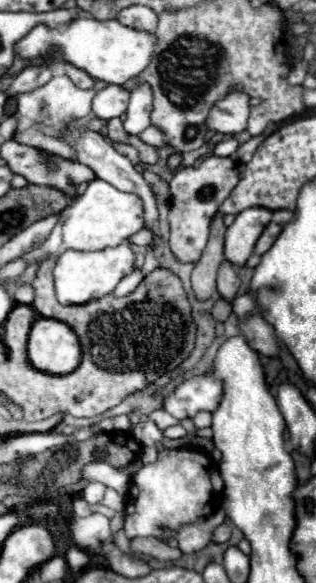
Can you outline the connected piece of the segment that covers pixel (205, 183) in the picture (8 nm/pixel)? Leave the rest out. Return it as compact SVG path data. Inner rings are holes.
M220 156L204 158L200 166L180 166L170 180L172 190L172 206L170 206L170 240L168 246L178 262L196 262L208 242L210 222L218 210L218 206L228 198L234 186L240 180L238 166Z

